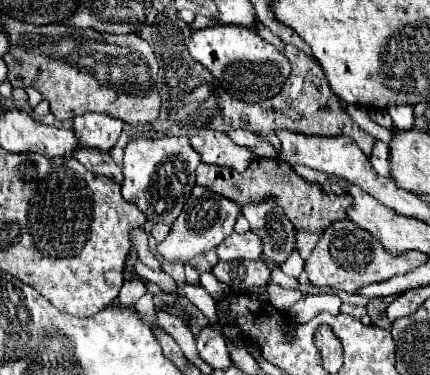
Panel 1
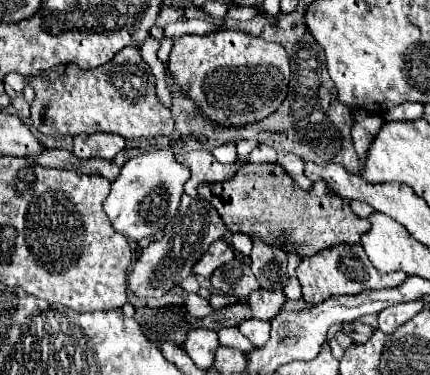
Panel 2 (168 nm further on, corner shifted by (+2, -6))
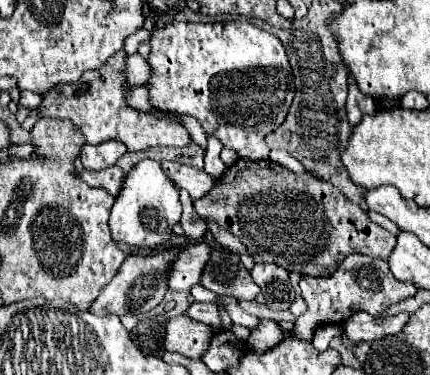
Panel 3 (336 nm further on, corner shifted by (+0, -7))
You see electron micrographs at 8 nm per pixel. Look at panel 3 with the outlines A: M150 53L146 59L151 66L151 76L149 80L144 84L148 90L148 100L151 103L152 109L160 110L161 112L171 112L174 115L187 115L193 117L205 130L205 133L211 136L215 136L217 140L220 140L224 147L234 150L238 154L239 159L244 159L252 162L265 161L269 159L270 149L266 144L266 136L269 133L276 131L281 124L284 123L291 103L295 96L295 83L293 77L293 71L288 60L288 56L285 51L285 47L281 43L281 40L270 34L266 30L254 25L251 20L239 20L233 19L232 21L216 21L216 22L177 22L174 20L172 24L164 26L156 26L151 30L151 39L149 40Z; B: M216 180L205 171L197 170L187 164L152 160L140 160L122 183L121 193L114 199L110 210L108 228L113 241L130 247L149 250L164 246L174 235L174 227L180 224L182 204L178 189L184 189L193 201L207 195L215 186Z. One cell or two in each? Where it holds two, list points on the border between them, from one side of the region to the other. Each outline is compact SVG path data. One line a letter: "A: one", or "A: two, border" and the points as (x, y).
A: one
B: two, border (160, 163), (162, 171), (178, 188)

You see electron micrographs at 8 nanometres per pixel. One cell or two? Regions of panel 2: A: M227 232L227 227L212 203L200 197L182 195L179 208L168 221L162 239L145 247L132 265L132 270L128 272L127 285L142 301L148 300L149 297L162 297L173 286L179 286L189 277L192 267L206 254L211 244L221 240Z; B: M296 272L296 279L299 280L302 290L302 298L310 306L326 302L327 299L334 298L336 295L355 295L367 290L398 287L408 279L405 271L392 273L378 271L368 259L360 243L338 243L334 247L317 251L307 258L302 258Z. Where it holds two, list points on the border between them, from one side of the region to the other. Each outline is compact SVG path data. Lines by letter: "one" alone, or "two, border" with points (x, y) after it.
A: one
B: one

